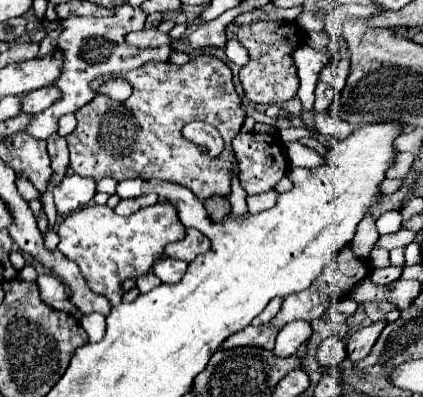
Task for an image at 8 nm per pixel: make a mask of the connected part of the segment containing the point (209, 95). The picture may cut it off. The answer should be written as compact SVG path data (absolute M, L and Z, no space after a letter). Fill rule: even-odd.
M197 55L189 59L183 67L177 67L173 63L145 63L139 69L127 71L125 79L133 85L133 95L117 103L113 99L107 99L103 95L97 95L91 103L85 107L77 109L77 129L67 137L67 145L71 151L71 167L75 169L77 175L81 177L91 177L91 179L103 179L111 177L115 181L123 179L165 179L177 185L183 185L191 189L201 201L209 199L213 195L223 195L227 197L231 193L231 161L235 157L231 149L231 139L239 133L245 113L241 111L241 101L235 93L233 79L231 79L231 69L221 63L217 57L209 55ZM191 121L205 121L213 125L223 141L225 141L225 151L223 155L211 159L203 149L195 147L193 143L185 141L181 137L181 127L191 123Z

